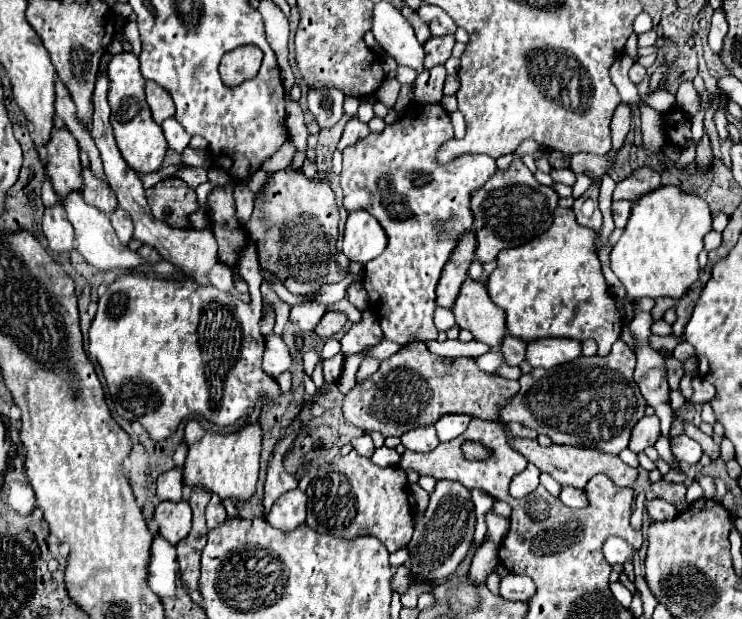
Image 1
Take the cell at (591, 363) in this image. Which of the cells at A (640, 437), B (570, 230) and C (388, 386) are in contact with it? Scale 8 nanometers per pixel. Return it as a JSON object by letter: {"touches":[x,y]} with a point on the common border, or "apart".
{"A":{"touches":[633,427]},"B":{"touches":[610,350]},"C":{"touches":[509,401]}}

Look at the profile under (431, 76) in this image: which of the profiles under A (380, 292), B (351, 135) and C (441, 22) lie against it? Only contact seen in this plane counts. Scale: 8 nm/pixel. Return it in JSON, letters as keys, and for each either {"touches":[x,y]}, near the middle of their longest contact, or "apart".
{"A":{"touches":[429,102]},"B":"apart","C":"apart"}

